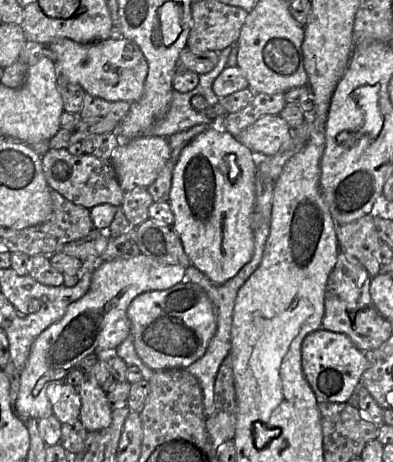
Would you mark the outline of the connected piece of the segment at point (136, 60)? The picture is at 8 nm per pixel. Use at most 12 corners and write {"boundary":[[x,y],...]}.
{"boundary":[[58,39],[58,73],[107,101],[142,97],[148,63],[132,40]]}

